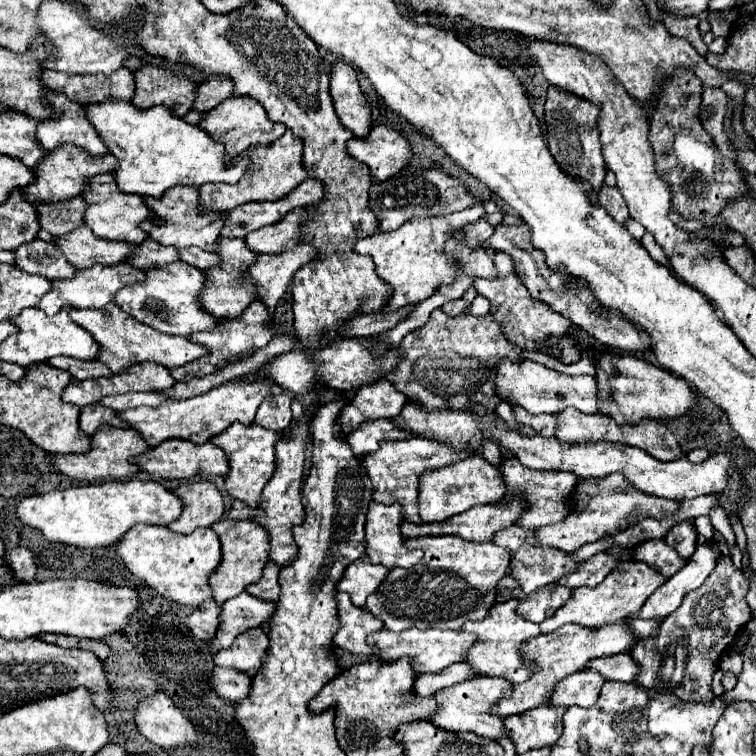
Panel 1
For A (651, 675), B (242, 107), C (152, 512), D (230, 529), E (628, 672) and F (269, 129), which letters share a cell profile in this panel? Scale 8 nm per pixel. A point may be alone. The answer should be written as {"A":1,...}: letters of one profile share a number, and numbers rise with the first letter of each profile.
{"A":1,"B":2,"C":3,"D":4,"E":5,"F":2}

